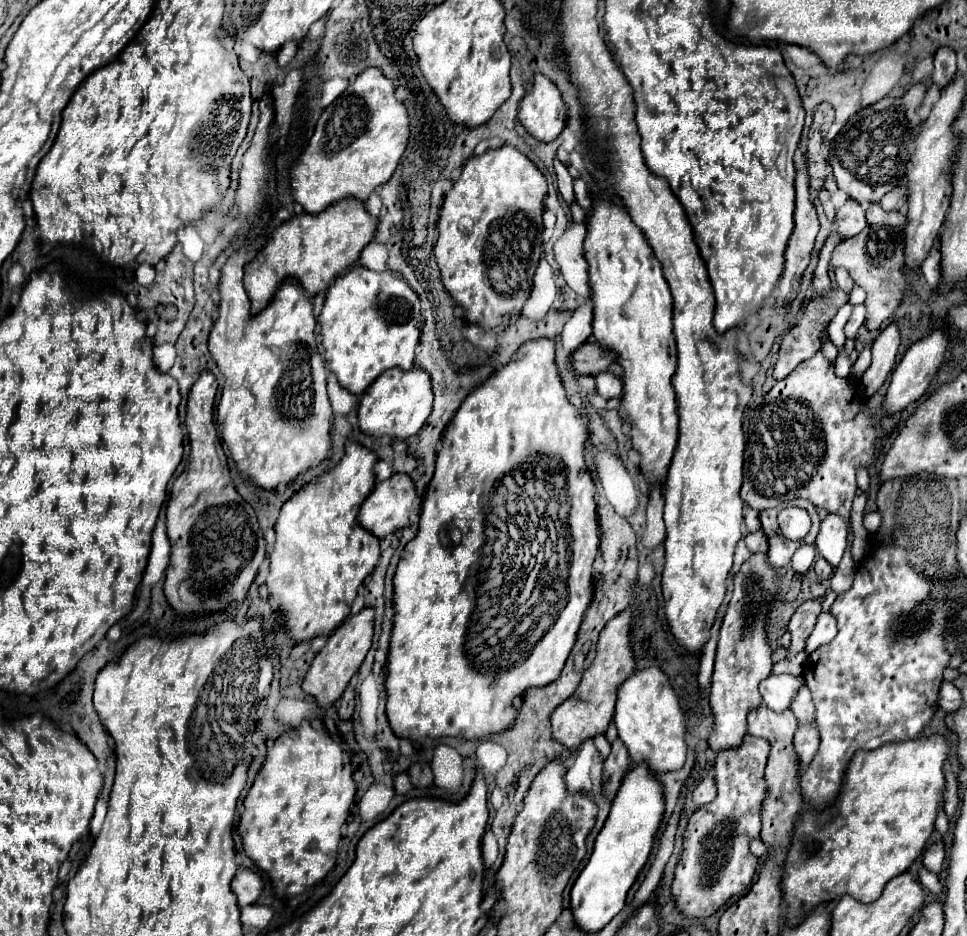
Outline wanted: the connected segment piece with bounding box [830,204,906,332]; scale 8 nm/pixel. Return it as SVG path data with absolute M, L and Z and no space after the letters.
M870 204L866 210L866 228L848 240L842 240L830 260L830 270L836 268L846 268L854 284L866 290L866 322L864 326L870 332L882 330L894 310L898 308L904 290L906 290L906 280L904 280L904 242L902 242L902 226L904 218L900 212L888 212L880 204Z

